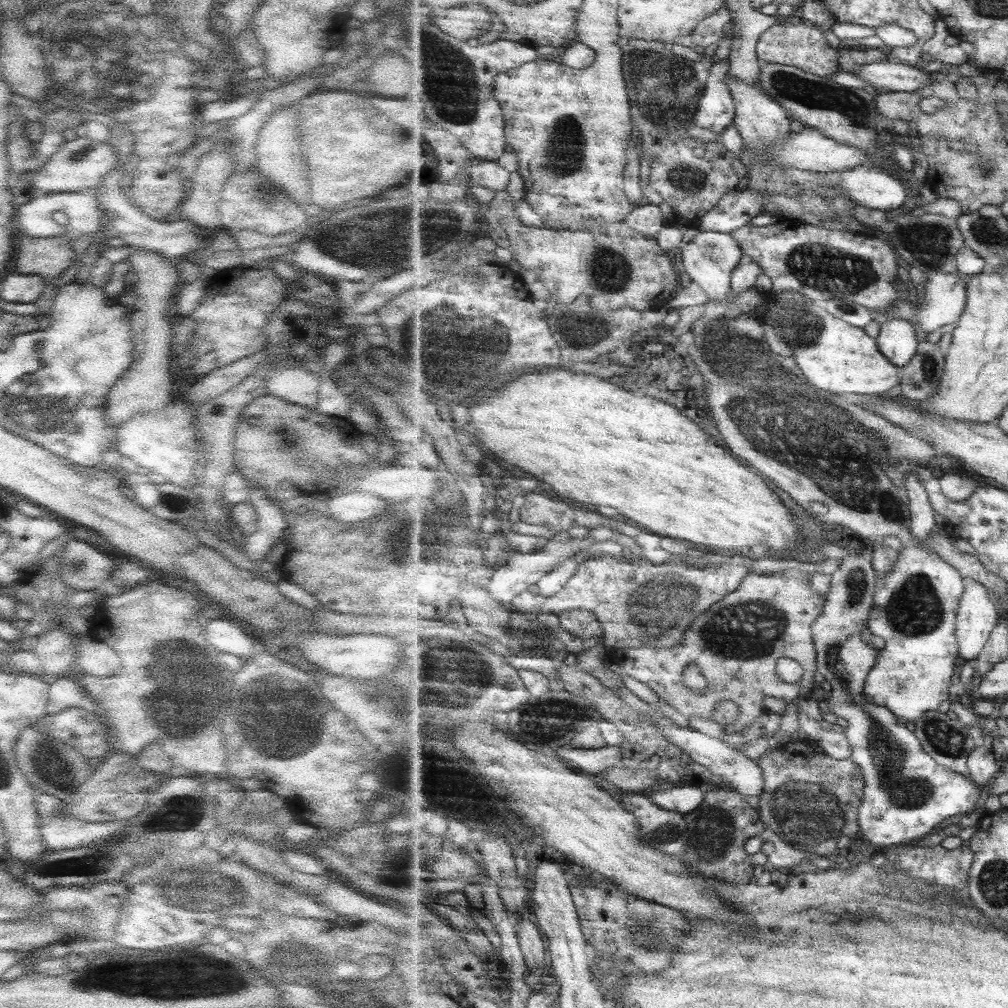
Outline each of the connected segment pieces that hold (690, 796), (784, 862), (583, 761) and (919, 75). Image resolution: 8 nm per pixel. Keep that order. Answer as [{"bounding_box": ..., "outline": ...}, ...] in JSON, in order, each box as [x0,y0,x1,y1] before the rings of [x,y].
[{"bounding_box":[649,786,705,815],"outline":[[[679,786],[679,788],[663,788],[649,793],[649,797],[663,810],[681,812],[687,815],[703,802],[705,793],[697,786]]]},{"bounding_box":[761,833,809,873],"outline":[[[776,833],[763,840],[761,852],[767,856],[767,868],[788,868],[791,873],[809,869],[809,854],[789,845]]]},{"bounding_box":[557,745,623,774],"outline":[[[605,745],[603,748],[595,749],[575,748],[575,750],[569,750],[569,748],[571,746],[567,746],[567,748],[559,747],[557,756],[563,758],[563,760],[569,760],[569,766],[585,770],[589,774],[603,774],[614,766],[620,766],[623,758],[622,750],[618,746],[613,745]]]},{"bounding_box":[851,59,934,92],"outline":[[[888,59],[859,65],[851,73],[867,81],[870,88],[881,89],[886,92],[916,91],[924,86],[929,86],[934,80],[932,73],[923,72],[921,68],[900,62],[891,62]]]}]

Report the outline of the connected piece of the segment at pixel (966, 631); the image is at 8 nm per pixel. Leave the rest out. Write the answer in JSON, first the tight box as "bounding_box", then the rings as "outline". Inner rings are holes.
{"bounding_box":[957,582,1001,662],"outline":[[[967,582],[957,613],[960,656],[973,662],[1001,620],[1000,606],[980,582]]]}

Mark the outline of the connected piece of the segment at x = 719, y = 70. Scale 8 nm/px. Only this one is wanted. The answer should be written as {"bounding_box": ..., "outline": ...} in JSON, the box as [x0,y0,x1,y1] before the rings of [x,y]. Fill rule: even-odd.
{"bounding_box":[694,58,736,134],"outline":[[[728,58],[712,64],[700,105],[694,116],[694,125],[717,134],[725,132],[736,117],[736,104],[733,93],[726,83],[730,69]]]}

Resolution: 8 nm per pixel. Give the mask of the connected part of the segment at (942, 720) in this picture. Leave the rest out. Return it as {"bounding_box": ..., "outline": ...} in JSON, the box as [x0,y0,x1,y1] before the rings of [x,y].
{"bounding_box":[915,709,977,779],"outline":[[[944,709],[926,712],[915,721],[915,726],[916,735],[924,749],[941,766],[972,779],[968,769],[968,756],[977,746],[968,727],[958,719],[951,720]]]}

